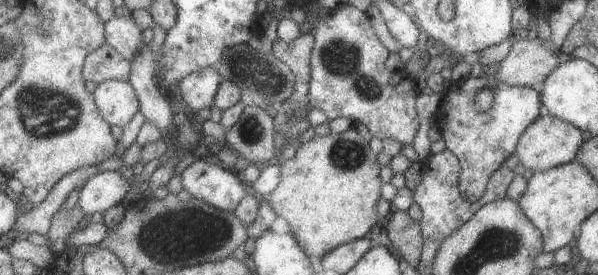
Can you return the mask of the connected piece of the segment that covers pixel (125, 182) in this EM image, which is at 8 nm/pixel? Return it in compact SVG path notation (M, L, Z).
M109 171L92 177L80 191L76 207L83 208L88 214L102 213L119 205L131 189L129 179L121 171Z

